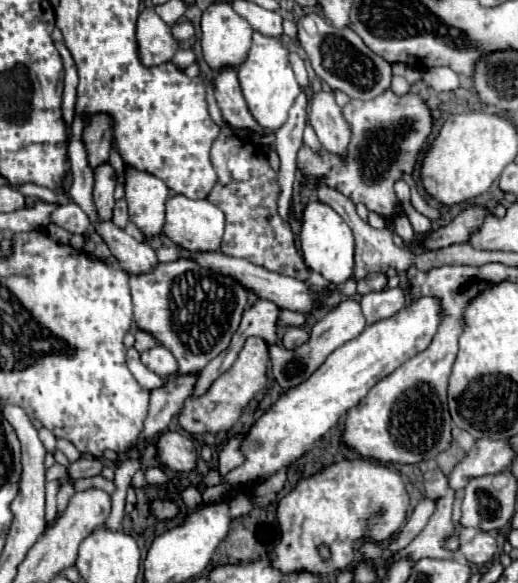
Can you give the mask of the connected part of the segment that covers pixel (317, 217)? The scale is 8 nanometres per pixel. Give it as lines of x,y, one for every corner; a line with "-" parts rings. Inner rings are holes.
315,200
315,202
307,202
305,210
303,210
303,224
301,224
301,234
299,234
299,242
301,242
301,252
305,258
305,264
319,272
327,282
333,284
345,284
351,278
353,272
353,248
355,248
355,240
351,234
351,228
345,224
345,220
327,204

